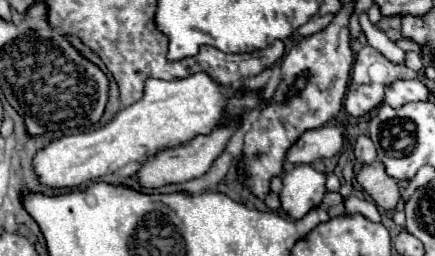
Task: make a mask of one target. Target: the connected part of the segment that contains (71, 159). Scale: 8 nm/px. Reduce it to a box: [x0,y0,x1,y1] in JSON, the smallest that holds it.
[34,72,258,188]

